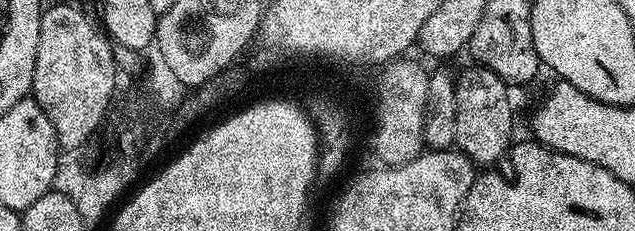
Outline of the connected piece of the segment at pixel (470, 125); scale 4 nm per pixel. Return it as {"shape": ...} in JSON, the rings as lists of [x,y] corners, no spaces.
{"shape":[[[480,66],[474,69],[474,72],[469,72],[457,80],[456,147],[478,165],[493,166],[501,155],[502,159],[510,151],[515,140],[513,104],[509,101],[511,88],[491,70]]]}

